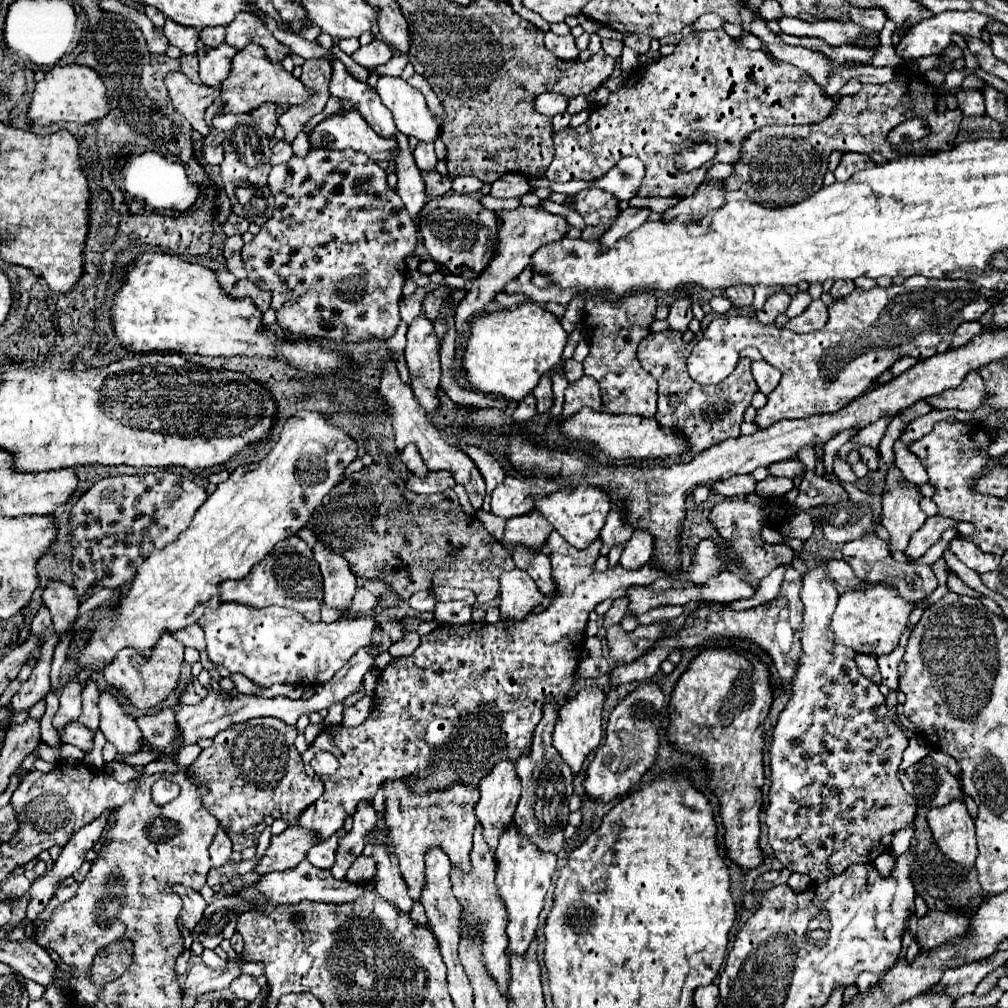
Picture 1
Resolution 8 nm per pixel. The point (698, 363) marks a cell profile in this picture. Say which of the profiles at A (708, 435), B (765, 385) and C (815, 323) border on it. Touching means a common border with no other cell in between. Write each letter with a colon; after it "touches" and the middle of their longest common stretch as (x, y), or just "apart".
A: touches (702, 383)
B: touches (778, 370)
C: touches (810, 331)

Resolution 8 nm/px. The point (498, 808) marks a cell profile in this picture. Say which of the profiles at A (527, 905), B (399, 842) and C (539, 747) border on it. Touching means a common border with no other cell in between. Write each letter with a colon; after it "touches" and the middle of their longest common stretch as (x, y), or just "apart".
A: touches (500, 837)
B: touches (475, 806)
C: touches (520, 791)

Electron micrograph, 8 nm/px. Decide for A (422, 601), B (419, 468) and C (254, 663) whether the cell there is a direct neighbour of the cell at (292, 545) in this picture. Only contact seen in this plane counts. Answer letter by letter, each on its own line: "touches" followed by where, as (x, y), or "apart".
A: apart
B: apart
C: touches (275, 605)

